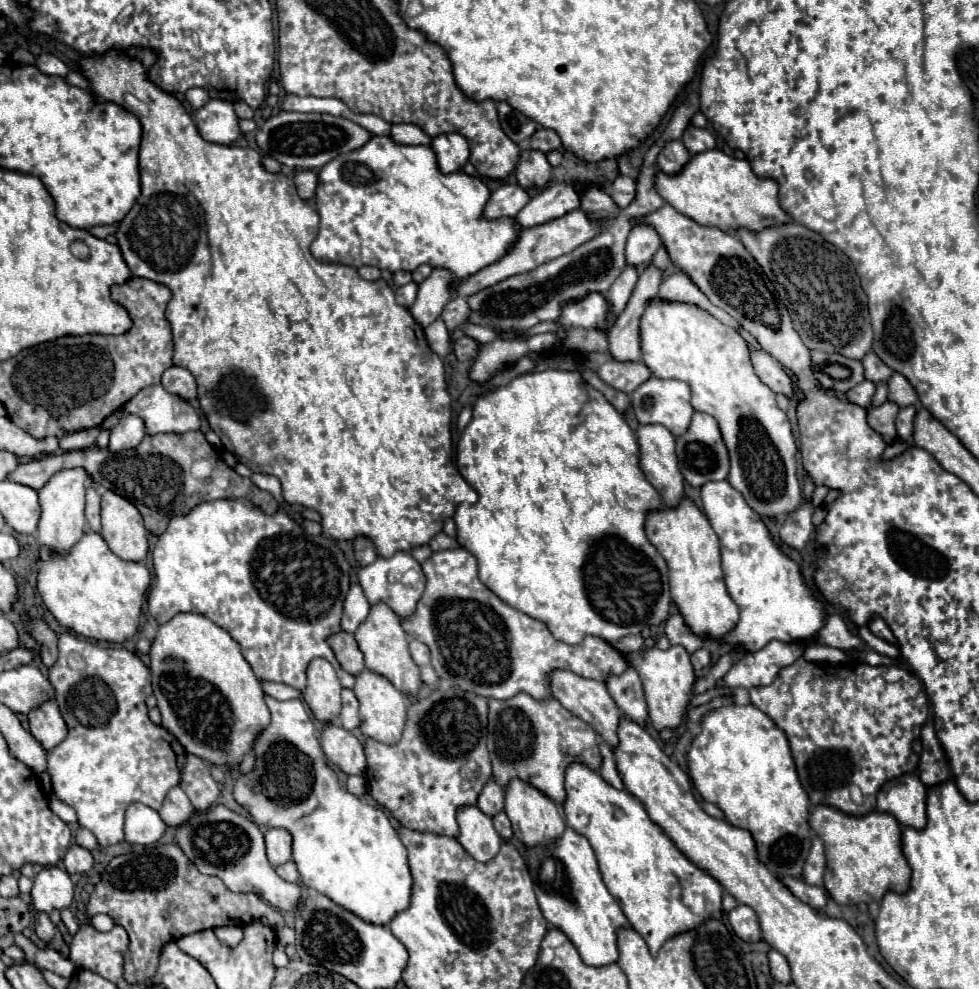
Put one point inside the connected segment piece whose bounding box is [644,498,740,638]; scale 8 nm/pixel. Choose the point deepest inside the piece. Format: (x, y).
(683, 535)

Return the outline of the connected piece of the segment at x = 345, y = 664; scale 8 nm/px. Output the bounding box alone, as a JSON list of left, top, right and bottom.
[326,630,366,676]

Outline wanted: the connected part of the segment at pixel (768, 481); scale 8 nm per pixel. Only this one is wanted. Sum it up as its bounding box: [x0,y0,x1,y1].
[640,298,802,518]

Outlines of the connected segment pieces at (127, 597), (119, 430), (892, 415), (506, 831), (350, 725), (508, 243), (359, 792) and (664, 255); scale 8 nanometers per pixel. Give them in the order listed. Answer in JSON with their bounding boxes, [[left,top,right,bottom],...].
[[36,532,152,642],[110,414,144,452],[866,401,898,444],[492,812,512,840],[340,690,360,730],[310,136,522,278],[348,776,368,796],[652,244,670,272]]

